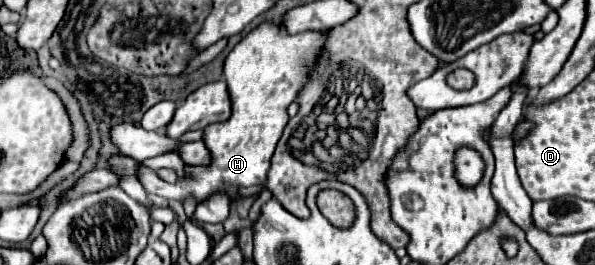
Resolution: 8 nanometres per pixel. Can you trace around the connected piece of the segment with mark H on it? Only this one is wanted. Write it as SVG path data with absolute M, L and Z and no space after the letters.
M282 20L262 22L250 30L224 60L224 80L232 96L232 116L226 122L204 128L204 142L212 154L212 164L206 168L188 166L186 172L192 180L178 180L176 184L164 182L156 172L140 170L138 178L146 192L176 200L194 194L202 202L216 190L232 192L236 186L264 184L274 148L288 124L286 108L298 100L310 74L316 70L326 40L328 34L324 30L310 30L294 36L286 34Z

